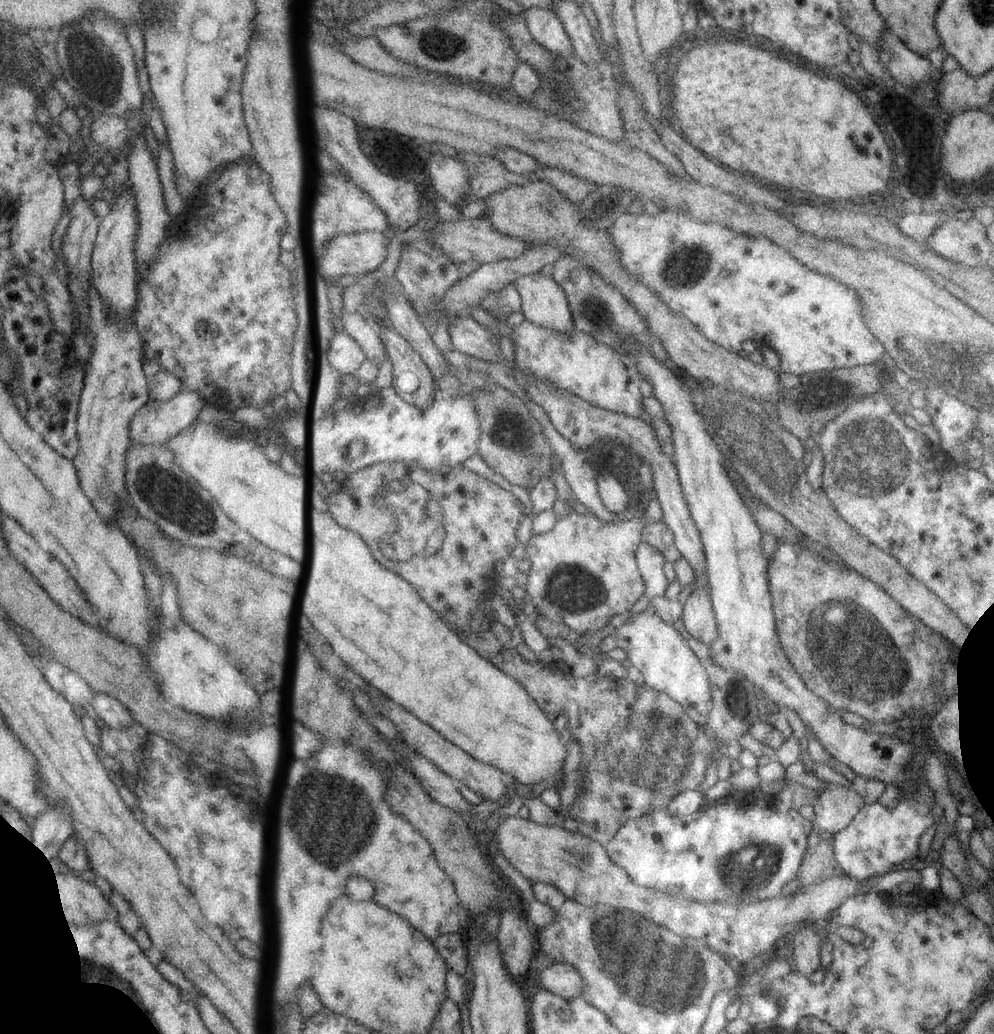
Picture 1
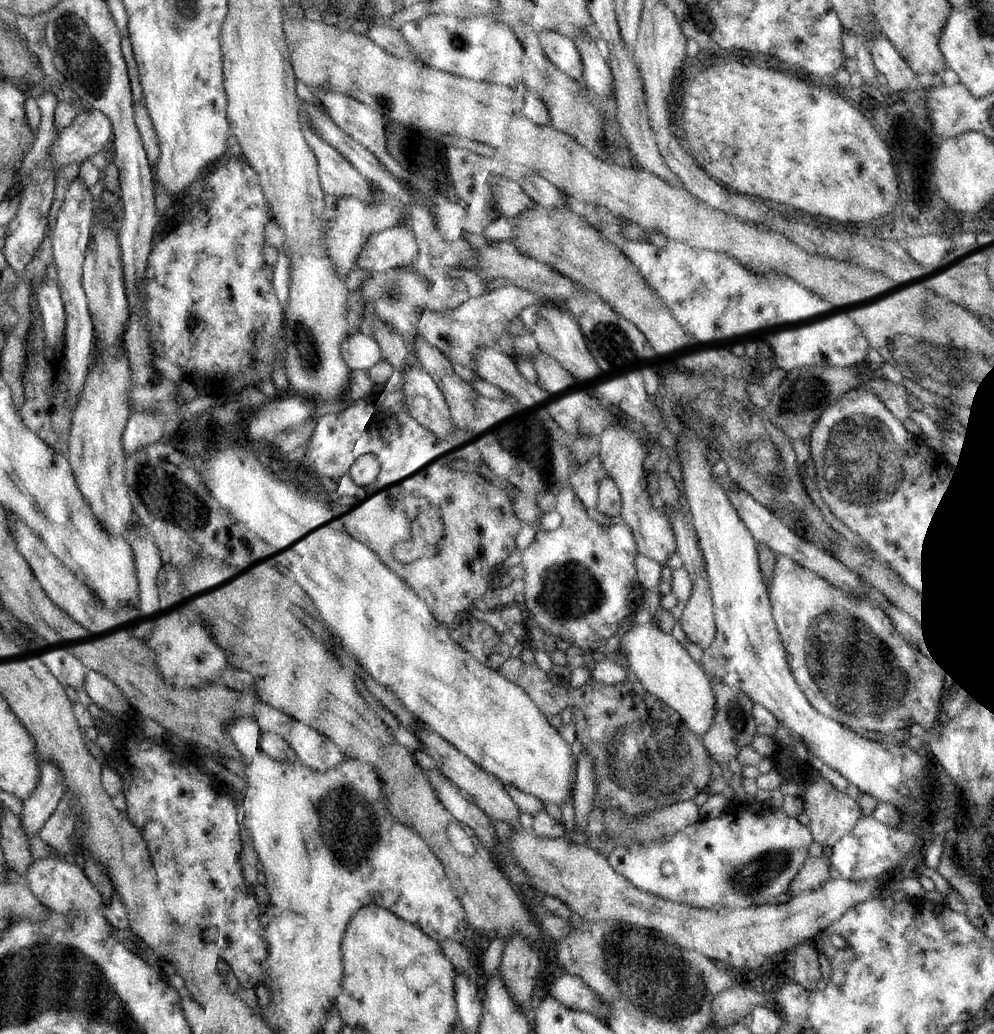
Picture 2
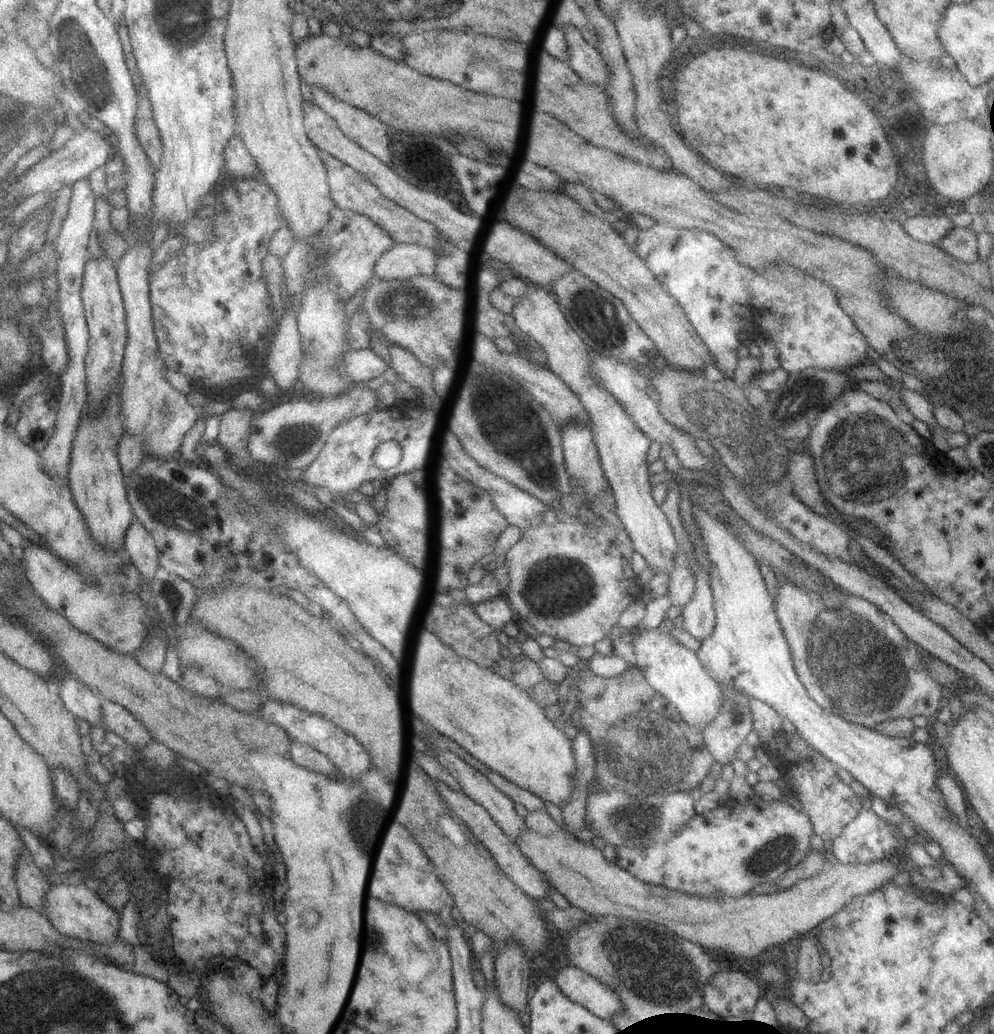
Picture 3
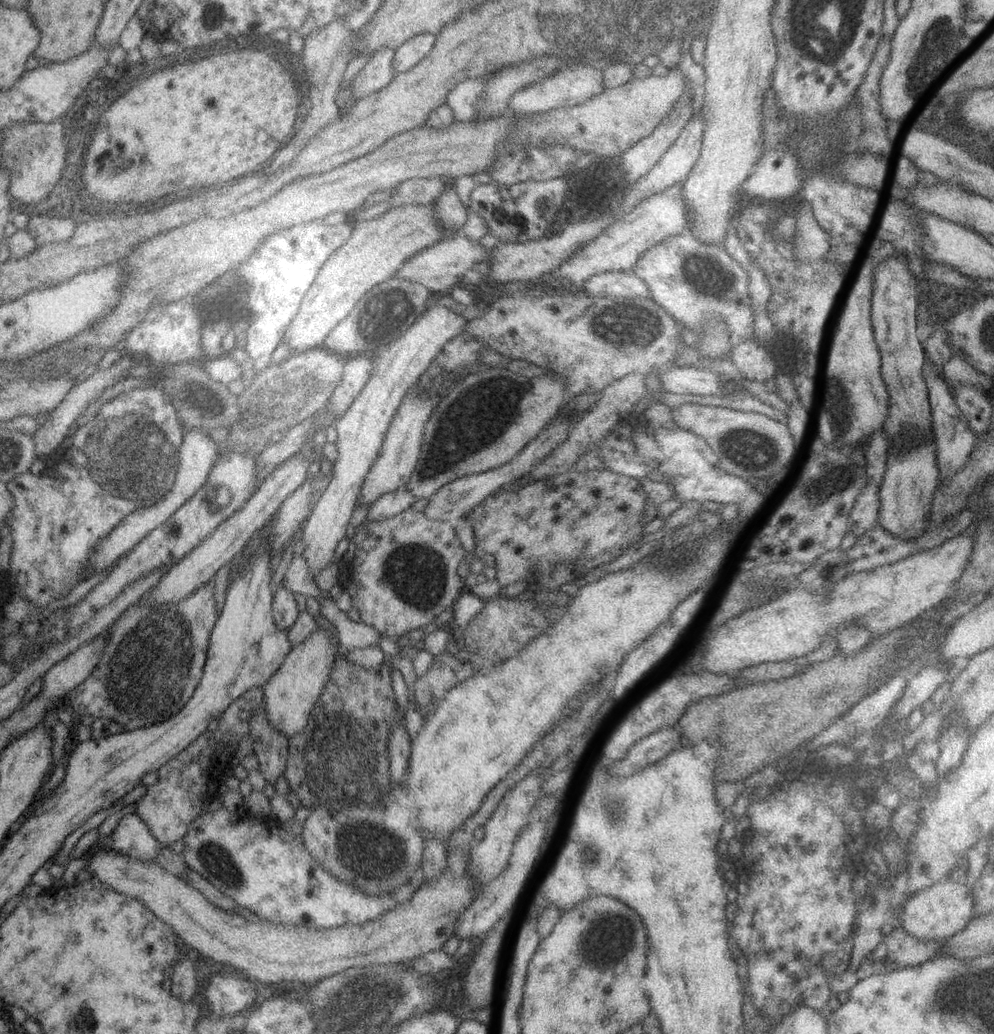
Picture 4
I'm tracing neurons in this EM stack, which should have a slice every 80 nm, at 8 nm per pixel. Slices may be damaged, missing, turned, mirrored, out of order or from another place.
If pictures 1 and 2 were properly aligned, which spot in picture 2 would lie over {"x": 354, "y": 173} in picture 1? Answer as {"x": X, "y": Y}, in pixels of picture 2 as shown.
{"x": 385, "y": 167}

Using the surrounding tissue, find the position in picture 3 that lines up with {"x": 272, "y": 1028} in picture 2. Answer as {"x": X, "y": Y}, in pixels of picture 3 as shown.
{"x": 291, "y": 1023}

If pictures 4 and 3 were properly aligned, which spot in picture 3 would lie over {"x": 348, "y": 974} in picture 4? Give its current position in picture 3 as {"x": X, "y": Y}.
{"x": 665, "y": 934}

